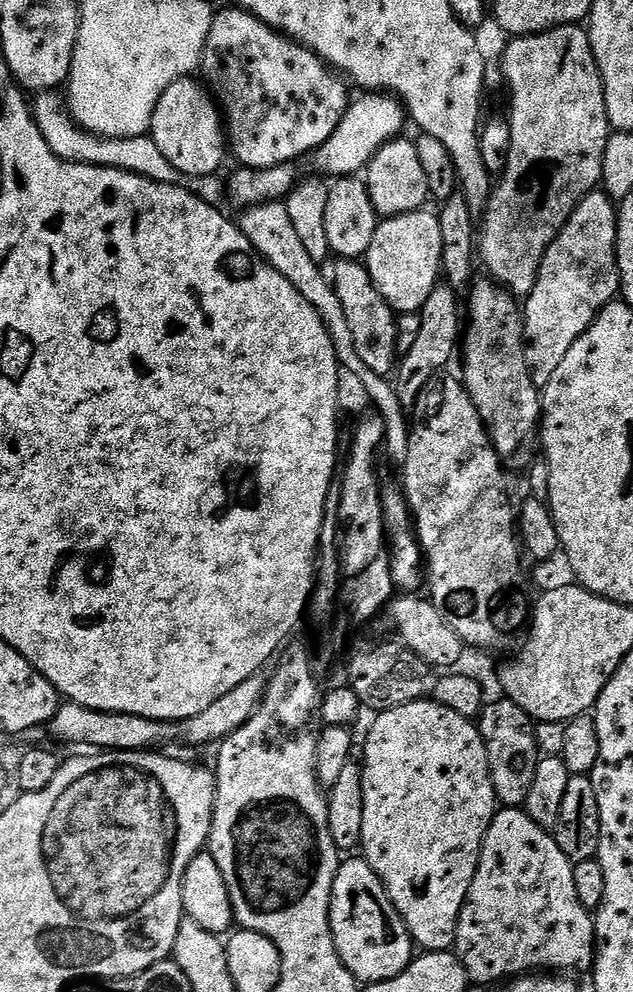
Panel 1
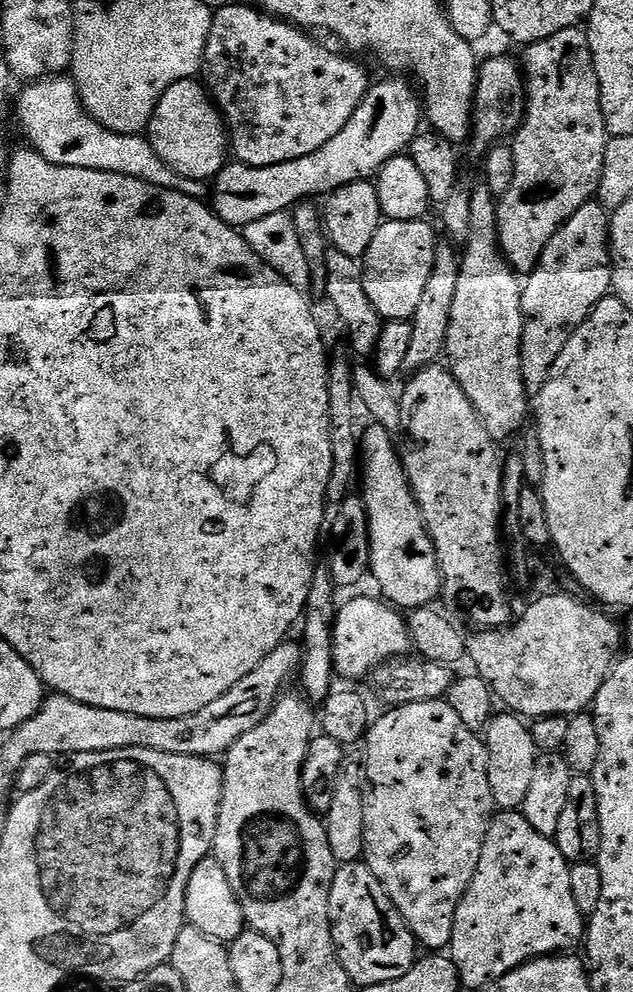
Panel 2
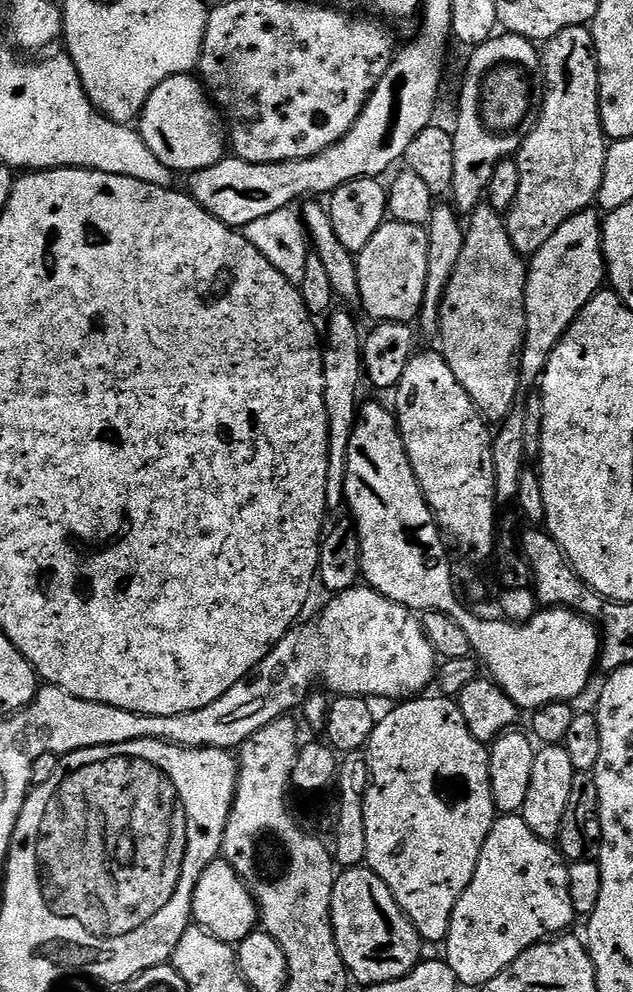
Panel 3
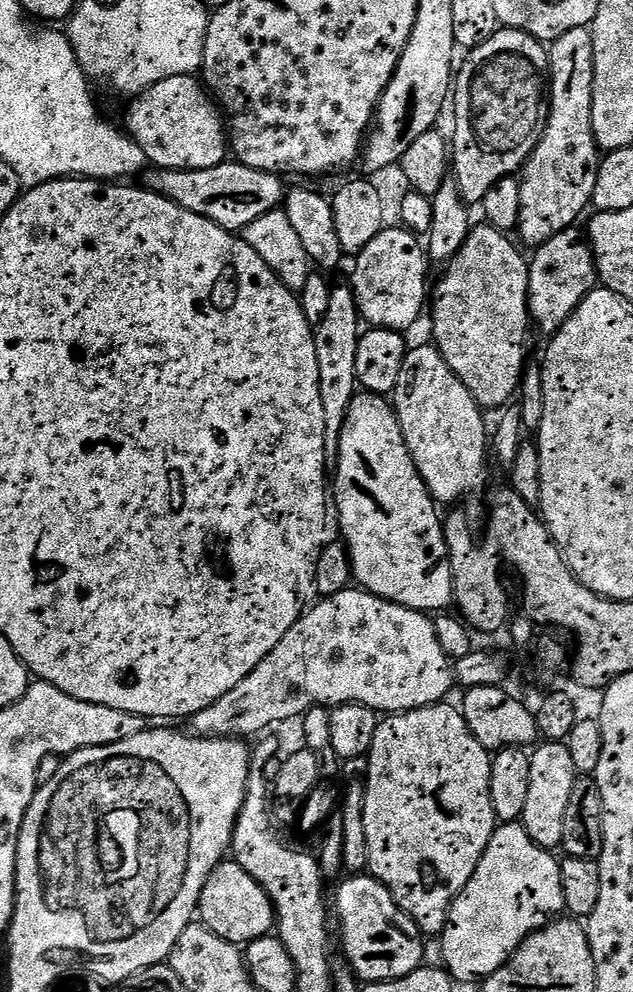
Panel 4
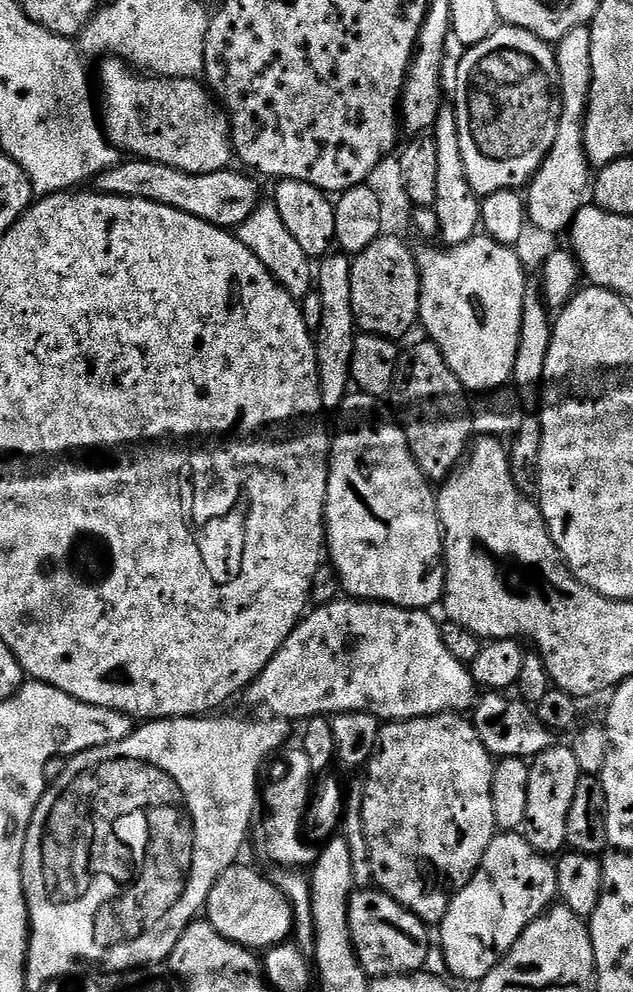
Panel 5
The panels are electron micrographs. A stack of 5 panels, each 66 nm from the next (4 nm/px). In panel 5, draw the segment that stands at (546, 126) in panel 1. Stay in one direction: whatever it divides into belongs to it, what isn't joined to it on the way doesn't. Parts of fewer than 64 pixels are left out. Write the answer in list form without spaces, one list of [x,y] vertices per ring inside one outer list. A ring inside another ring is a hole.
[[[588,26],[570,30],[554,48],[560,75],[558,138],[554,138],[554,146],[550,146],[550,154],[546,154],[542,166],[526,188],[528,223],[540,232],[560,232],[563,228],[565,231],[578,214],[578,210],[585,207],[586,197],[594,180],[594,172],[584,149],[584,115],[588,109],[592,85],[591,33],[591,27]]]

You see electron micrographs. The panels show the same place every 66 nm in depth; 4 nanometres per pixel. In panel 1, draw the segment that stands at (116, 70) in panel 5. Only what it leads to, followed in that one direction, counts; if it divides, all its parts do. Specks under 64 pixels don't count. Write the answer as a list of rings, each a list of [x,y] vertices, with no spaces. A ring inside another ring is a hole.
[[[189,78],[174,82],[174,86],[158,98],[150,135],[158,150],[162,150],[166,162],[182,170],[182,174],[215,176],[224,164],[224,152],[226,156],[226,124],[211,91],[197,80]]]

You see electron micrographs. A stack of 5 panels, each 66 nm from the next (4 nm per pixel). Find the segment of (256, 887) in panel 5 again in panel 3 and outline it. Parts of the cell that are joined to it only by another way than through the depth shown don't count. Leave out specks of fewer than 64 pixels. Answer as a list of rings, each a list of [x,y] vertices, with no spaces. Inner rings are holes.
[[[218,858],[210,862],[206,870],[202,870],[202,876],[198,878],[198,886],[194,886],[192,918],[199,927],[214,934],[214,938],[233,946],[239,946],[251,932],[257,931],[256,899],[238,878],[234,866],[230,866],[227,860]]]

